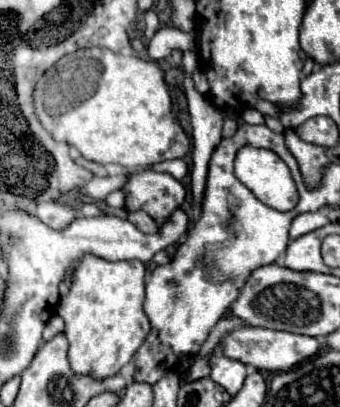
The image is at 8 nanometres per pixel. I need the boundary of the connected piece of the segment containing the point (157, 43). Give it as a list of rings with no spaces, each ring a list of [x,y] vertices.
[[[160,28],[154,38],[146,46],[146,54],[150,60],[160,62],[164,60],[170,50],[198,50],[198,34],[196,32],[184,32],[178,28]]]

